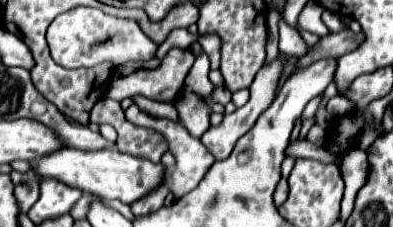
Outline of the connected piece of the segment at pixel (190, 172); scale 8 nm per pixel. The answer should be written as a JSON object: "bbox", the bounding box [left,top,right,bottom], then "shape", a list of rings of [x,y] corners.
{"bbox":[125,104,214,198],"shape":[[[132,104],[125,110],[125,117],[127,120],[130,120],[132,124],[136,124],[136,126],[152,128],[152,130],[160,132],[160,134],[168,140],[168,152],[172,152],[174,158],[176,158],[176,166],[174,166],[174,170],[172,170],[172,174],[170,174],[170,188],[172,188],[172,194],[174,194],[174,196],[180,198],[180,196],[188,194],[190,190],[194,190],[194,188],[200,184],[200,180],[204,178],[206,170],[214,164],[214,158],[212,158],[212,154],[204,148],[204,144],[202,144],[198,138],[192,138],[192,136],[188,134],[188,130],[186,130],[180,122],[172,122],[172,120],[164,120],[164,118],[154,118],[154,116],[140,111],[136,104]]]}

